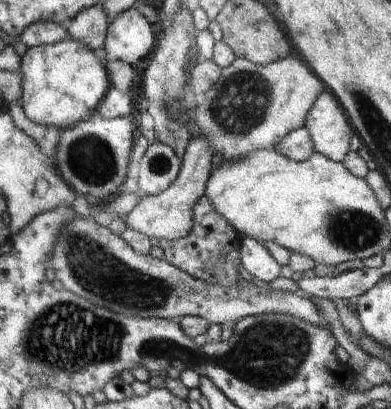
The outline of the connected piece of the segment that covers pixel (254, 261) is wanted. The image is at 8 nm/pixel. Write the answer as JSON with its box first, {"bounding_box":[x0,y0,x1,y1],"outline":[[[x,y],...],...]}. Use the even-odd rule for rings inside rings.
{"bounding_box":[239,237,280,284],"outline":[[[240,237],[239,241],[239,261],[247,273],[268,284],[279,277],[280,265],[262,244],[248,237]]]}

